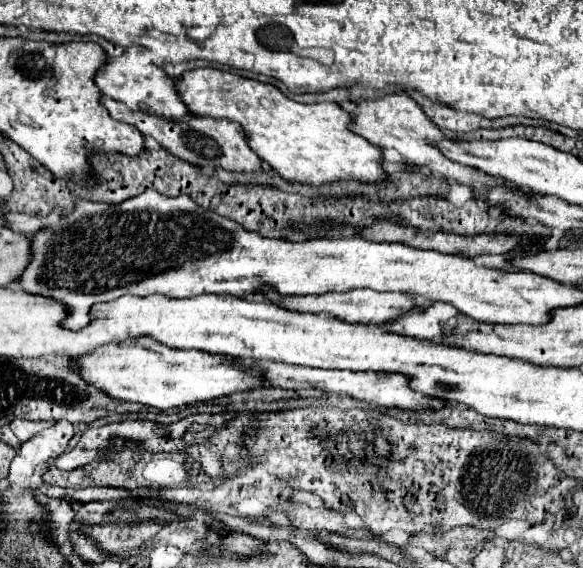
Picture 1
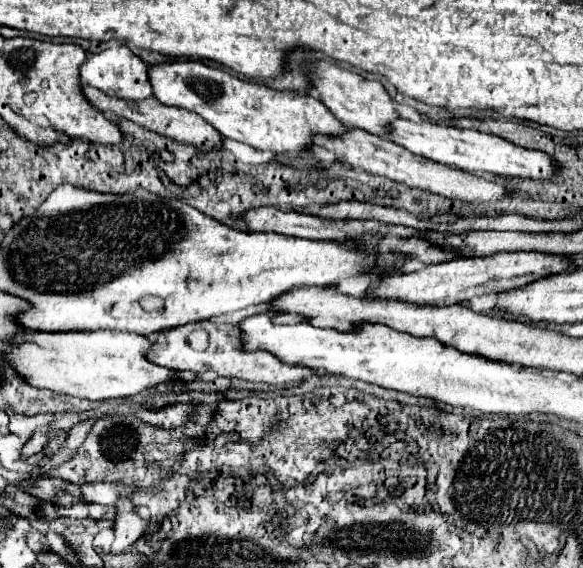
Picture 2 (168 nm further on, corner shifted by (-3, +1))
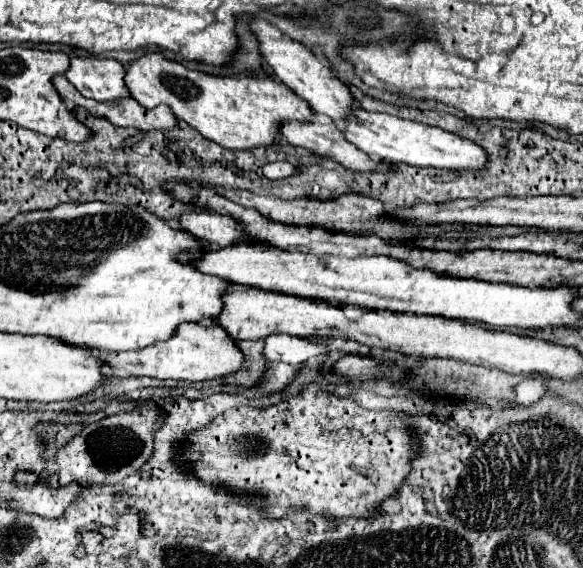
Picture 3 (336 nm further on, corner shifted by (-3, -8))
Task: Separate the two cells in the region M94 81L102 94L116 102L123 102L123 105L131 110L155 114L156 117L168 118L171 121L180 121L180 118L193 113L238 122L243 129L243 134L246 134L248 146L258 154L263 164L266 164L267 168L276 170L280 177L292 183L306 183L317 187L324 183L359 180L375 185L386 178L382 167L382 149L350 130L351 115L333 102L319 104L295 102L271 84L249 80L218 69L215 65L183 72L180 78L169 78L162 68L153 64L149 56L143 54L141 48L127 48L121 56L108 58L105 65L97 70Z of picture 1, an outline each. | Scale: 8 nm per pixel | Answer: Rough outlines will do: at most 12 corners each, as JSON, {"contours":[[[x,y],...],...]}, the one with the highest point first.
{"contours":[[[141,48],[108,58],[94,81],[131,110],[190,114],[175,79]],[[218,69],[183,72],[190,113],[238,122],[289,182],[386,178],[336,103]]]}

